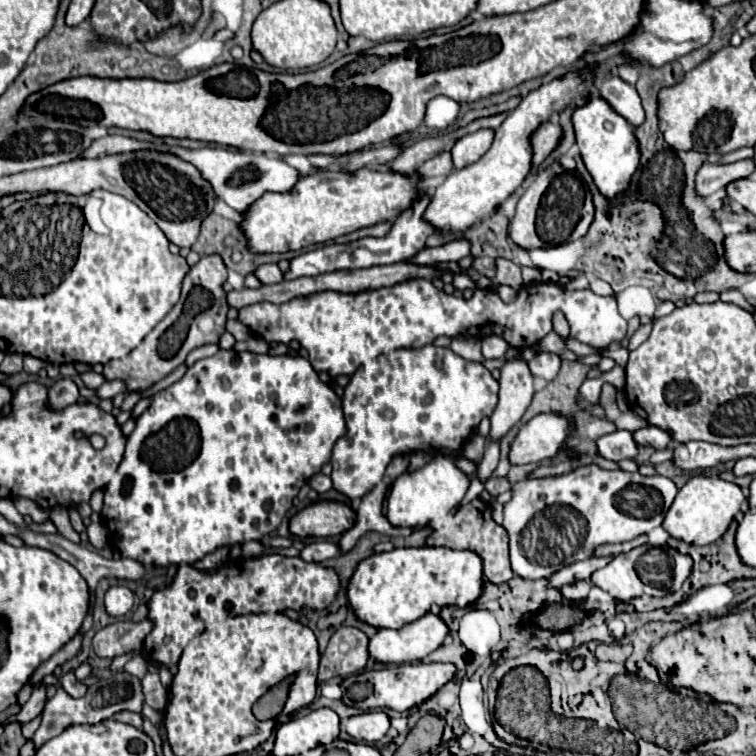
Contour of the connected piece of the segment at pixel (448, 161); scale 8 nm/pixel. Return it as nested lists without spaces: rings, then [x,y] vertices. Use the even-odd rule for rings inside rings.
[[[448,152],[444,154],[438,154],[430,160],[426,160],[420,168],[418,168],[418,176],[420,178],[446,178],[450,172],[454,172],[454,164],[452,164],[452,158]]]

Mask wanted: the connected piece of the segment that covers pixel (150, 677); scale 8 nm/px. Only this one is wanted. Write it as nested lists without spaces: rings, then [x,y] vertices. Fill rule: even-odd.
[[[158,672],[146,674],[142,678],[142,690],[144,690],[144,700],[148,706],[152,706],[156,712],[164,710],[164,706],[168,702],[168,690],[160,684]]]

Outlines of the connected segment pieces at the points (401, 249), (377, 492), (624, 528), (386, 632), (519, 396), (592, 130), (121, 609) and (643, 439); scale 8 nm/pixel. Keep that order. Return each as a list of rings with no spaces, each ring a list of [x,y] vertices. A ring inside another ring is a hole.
[[[420,198],[410,208],[402,210],[394,220],[392,228],[384,238],[360,238],[350,244],[330,244],[306,254],[296,256],[290,262],[290,272],[286,278],[300,278],[300,276],[318,276],[324,272],[336,272],[336,270],[352,270],[352,268],[370,268],[370,266],[382,266],[382,264],[394,264],[402,262],[416,252],[424,248],[424,240],[434,232],[434,228],[422,220],[422,214],[428,206],[428,198]]]
[[[378,484],[372,492],[368,492],[362,502],[360,502],[360,508],[358,508],[358,518],[356,518],[356,524],[346,532],[342,534],[342,538],[338,540],[338,548],[340,548],[340,554],[346,554],[354,548],[356,540],[368,532],[378,532],[378,534],[384,534],[384,536],[408,536],[412,530],[406,528],[406,530],[398,530],[394,528],[388,518],[384,518],[382,514],[382,504],[384,504],[384,496],[386,496],[386,484]]]
[[[580,466],[570,474],[548,478],[524,478],[512,486],[512,498],[504,504],[504,528],[510,534],[510,564],[520,578],[548,578],[560,568],[586,560],[596,546],[634,540],[640,534],[660,526],[678,488],[666,476],[642,476],[638,472],[602,470],[598,466]],[[538,516],[546,516],[546,530],[538,534],[538,550],[524,548],[522,532]],[[576,532],[576,538],[564,538],[566,544],[548,548],[562,534]]]
[[[428,612],[422,618],[406,624],[398,630],[378,628],[378,632],[368,642],[368,650],[370,650],[370,658],[380,664],[406,664],[406,662],[420,660],[420,658],[428,656],[430,652],[434,652],[444,642],[446,636],[448,636],[446,624],[440,620],[440,616]]]
[[[508,360],[502,366],[500,376],[500,402],[490,416],[490,432],[486,440],[496,442],[502,440],[512,426],[516,426],[532,402],[532,372],[524,360]]]
[[[590,96],[586,106],[578,106],[572,112],[572,124],[576,132],[576,144],[580,146],[580,154],[584,158],[584,164],[588,172],[592,174],[598,190],[606,198],[614,198],[618,194],[624,194],[630,182],[630,176],[638,168],[640,152],[634,132],[630,130],[628,122],[602,98],[602,96]]]
[[[112,586],[106,592],[106,612],[110,616],[124,616],[134,606],[134,594],[126,586]]]
[[[648,426],[648,428],[642,428],[642,430],[634,432],[634,440],[642,446],[652,446],[656,450],[666,450],[668,444],[672,442],[672,434],[668,430],[662,430],[662,428]]]

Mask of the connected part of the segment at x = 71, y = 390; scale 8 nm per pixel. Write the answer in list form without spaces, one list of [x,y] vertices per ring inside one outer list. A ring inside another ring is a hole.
[[[64,378],[58,380],[50,390],[48,390],[48,408],[50,410],[62,410],[78,400],[78,388],[72,380]]]

